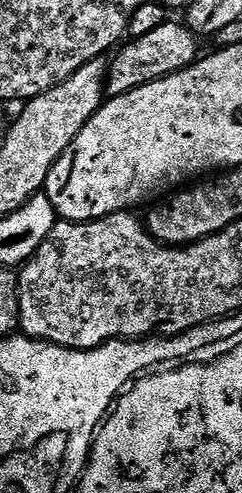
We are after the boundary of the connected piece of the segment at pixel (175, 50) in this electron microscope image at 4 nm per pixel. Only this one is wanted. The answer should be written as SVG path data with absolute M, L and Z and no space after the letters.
M165 21L162 25L158 25L158 29L146 33L146 37L138 37L125 42L111 56L112 63L110 59L106 67L106 91L109 96L125 95L150 81L158 81L162 77L180 71L196 62L198 58L197 36L193 35L183 22L172 22Z

